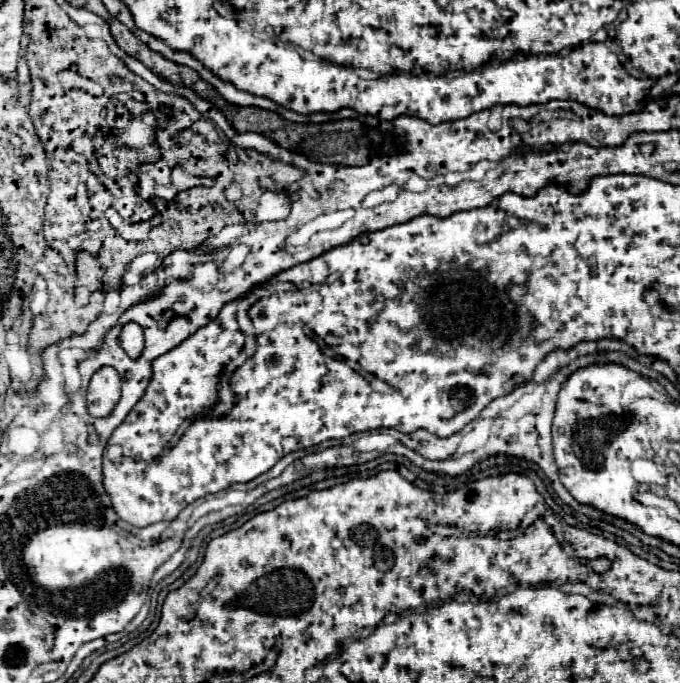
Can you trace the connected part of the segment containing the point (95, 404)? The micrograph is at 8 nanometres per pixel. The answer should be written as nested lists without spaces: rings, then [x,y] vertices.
[[[103,366],[99,368],[89,382],[87,388],[87,410],[91,416],[103,418],[109,416],[115,404],[121,398],[121,378],[115,368]]]

